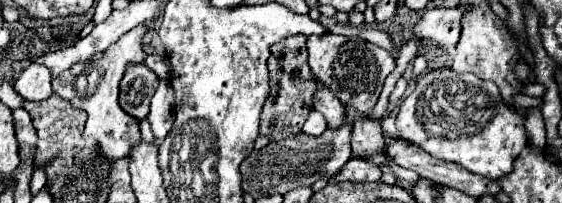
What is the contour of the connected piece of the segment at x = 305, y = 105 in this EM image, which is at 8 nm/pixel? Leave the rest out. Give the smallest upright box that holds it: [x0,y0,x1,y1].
[259,34,317,142]

